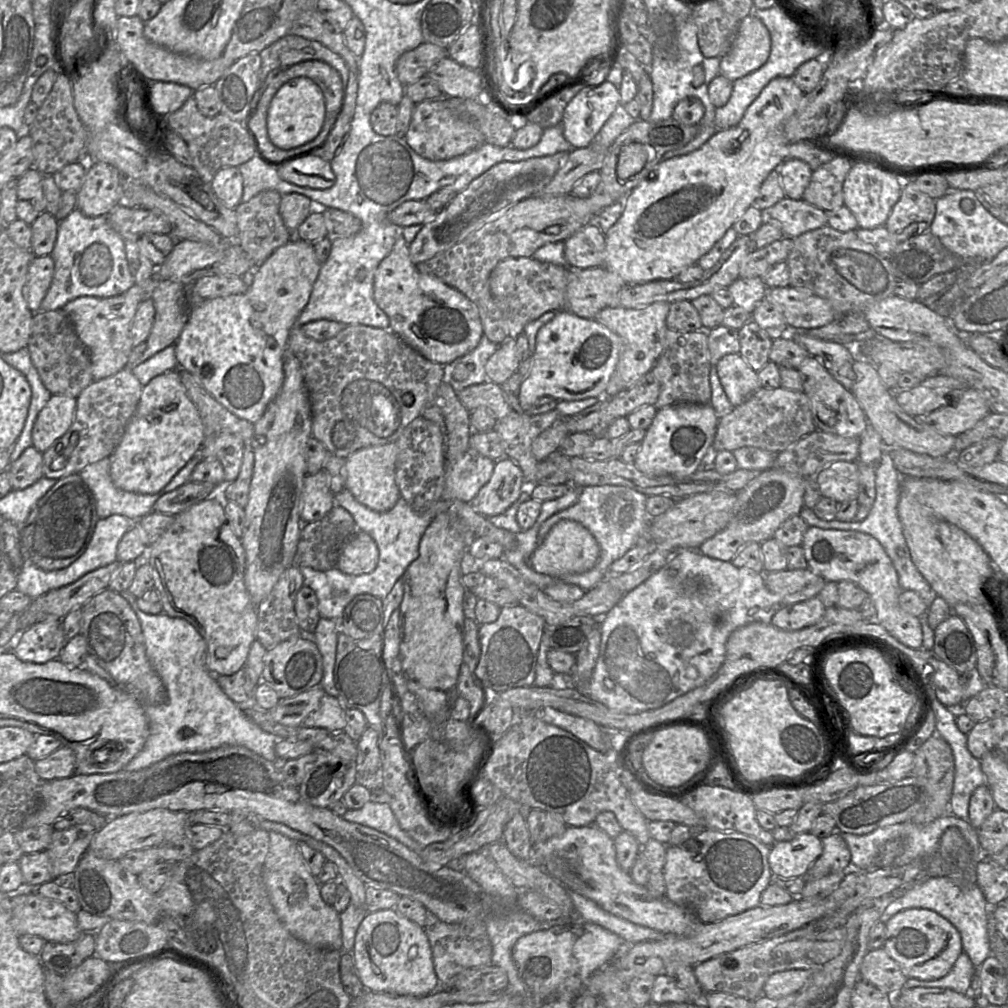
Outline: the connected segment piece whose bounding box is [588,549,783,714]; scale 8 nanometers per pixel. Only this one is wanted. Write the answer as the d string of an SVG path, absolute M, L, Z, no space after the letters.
M699 549L674 550L668 562L655 574L627 593L605 616L600 619L601 644L588 689L588 696L609 709L622 714L638 714L660 708L674 699L706 683L721 667L726 655L726 642L737 628L753 622L771 624L772 617L780 610L782 600L770 592L764 583L764 574L746 567L735 567L731 562L709 558Z

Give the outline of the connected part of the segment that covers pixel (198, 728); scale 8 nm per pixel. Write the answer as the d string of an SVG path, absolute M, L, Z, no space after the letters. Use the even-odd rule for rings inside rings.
M128 590L120 593L134 610L144 637L146 656L161 678L166 689L166 700L157 705L144 705L148 719L149 733L142 750L126 765L128 771L149 767L171 755L190 752L204 752L225 745L245 746L265 759L282 767L287 759L280 759L275 753L278 737L262 730L244 712L243 708L232 701L216 682L216 677L206 667L207 645L198 630L187 620L170 617L164 612L151 615L141 611Z

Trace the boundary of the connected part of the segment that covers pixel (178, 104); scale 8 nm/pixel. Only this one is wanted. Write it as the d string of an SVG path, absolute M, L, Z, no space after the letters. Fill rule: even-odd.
M154 81L151 86L151 102L157 112L170 115L180 109L194 90L174 82Z

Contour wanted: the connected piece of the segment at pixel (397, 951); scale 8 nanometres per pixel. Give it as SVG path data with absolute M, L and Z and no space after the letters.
M395 908L367 913L357 930L352 956L361 983L368 991L398 996L423 997L434 993L439 988L431 947L424 929L400 915Z

